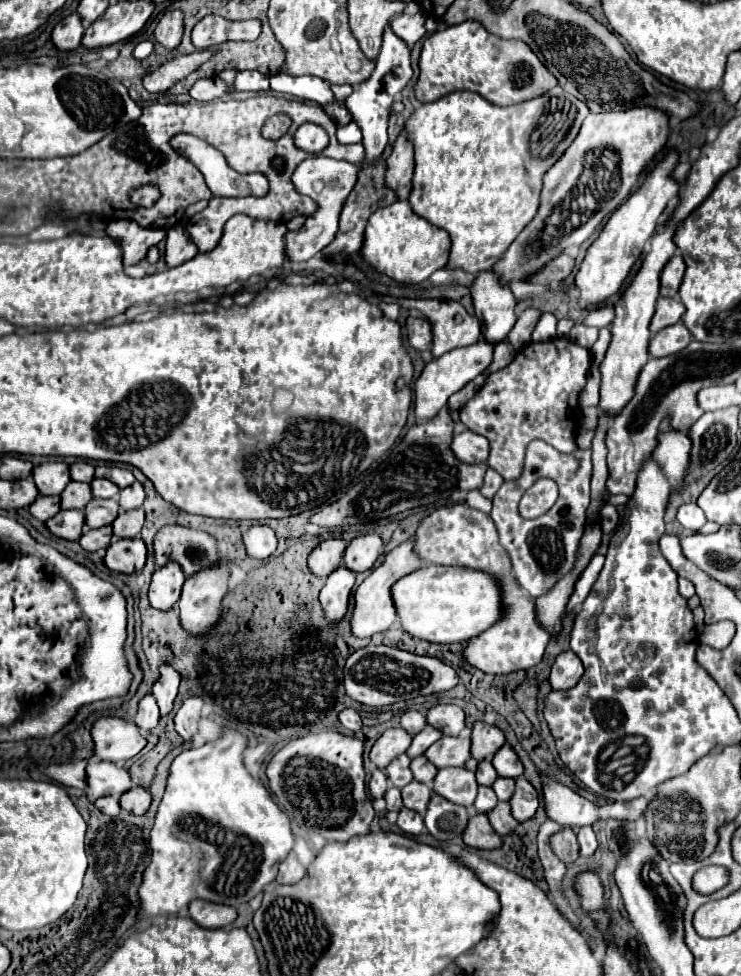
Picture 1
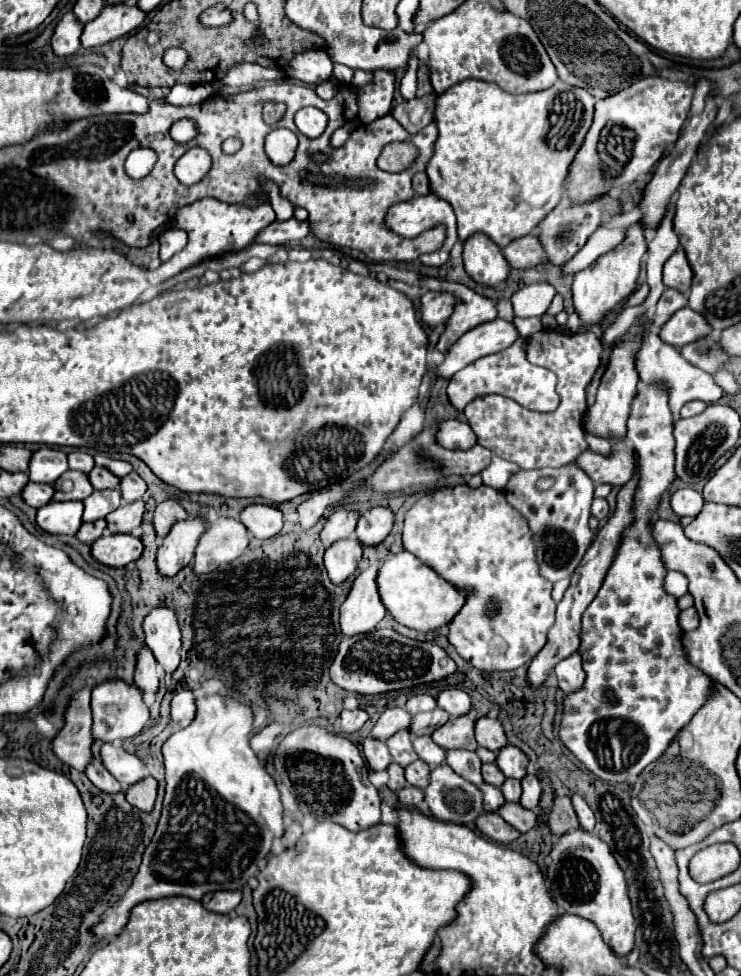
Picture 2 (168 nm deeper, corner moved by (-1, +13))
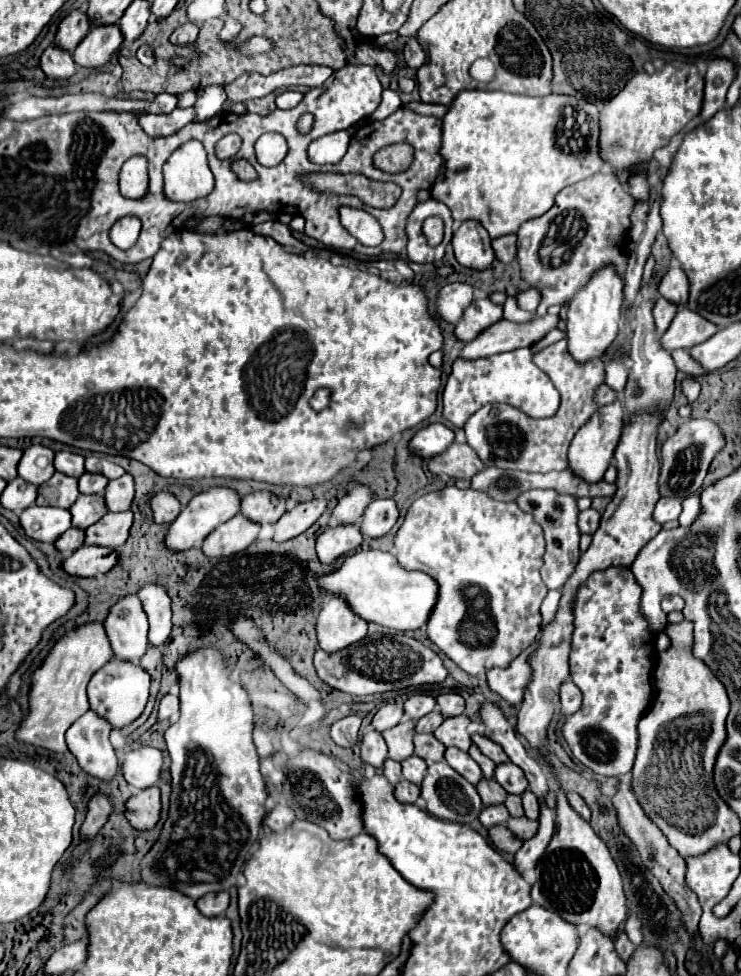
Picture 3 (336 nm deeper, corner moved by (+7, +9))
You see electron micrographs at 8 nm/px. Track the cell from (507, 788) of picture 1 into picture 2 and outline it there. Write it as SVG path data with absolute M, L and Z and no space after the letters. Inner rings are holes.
M507 778L503 782L503 788L501 788L503 796L507 802L519 802L519 796L521 796L521 784L519 780L513 780L513 778Z

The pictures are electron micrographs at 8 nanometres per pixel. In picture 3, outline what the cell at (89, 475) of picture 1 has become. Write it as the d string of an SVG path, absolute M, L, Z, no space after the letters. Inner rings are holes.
M59 450L55 454L53 466L55 466L57 472L63 472L63 474L73 476L73 478L79 478L85 472L85 468L83 468L83 456L75 454L75 452L69 452L69 450Z

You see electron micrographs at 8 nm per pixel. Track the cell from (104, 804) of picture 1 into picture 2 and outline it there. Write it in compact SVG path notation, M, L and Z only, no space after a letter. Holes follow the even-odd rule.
M97 744L93 746L93 762L87 766L85 774L87 774L87 778L89 778L99 790L103 790L103 792L107 792L107 794L117 794L117 792L121 792L119 782L101 766Z

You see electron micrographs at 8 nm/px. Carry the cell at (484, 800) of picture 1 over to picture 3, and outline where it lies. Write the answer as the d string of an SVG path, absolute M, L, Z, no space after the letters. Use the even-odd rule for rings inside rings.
M499 804L499 806L487 806L487 808L483 808L483 812L479 816L479 820L481 820L481 824L485 828L497 826L497 824L505 824L509 818L511 816L509 816L509 812L507 812L507 808L503 804Z

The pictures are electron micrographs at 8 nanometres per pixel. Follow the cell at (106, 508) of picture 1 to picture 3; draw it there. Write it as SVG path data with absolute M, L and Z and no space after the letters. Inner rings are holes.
M79 496L77 502L69 508L71 516L73 516L73 526L75 528L89 528L91 524L95 524L97 520L101 520L107 514L107 506L105 506L105 498L103 496Z

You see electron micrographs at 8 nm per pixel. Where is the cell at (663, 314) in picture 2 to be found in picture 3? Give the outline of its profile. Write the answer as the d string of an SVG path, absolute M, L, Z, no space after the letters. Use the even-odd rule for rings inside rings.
M659 296L657 304L653 308L653 316L655 316L655 324L657 324L657 332L659 334L667 332L667 328L671 324L671 320L675 318L675 314L677 314L677 306L673 302L669 302L669 300Z

